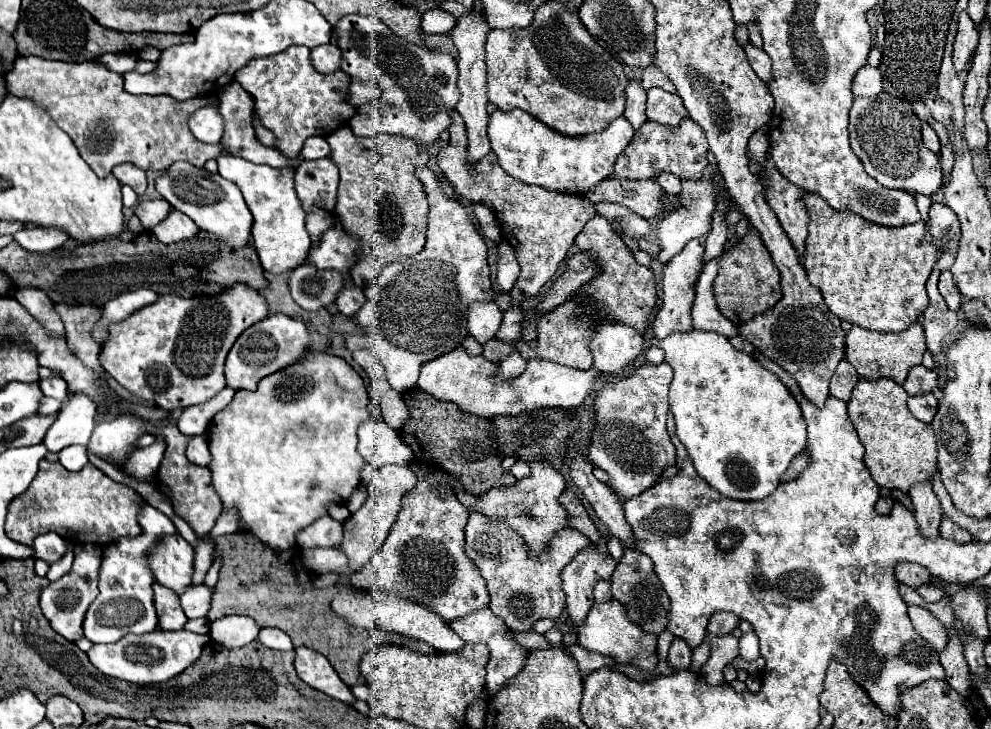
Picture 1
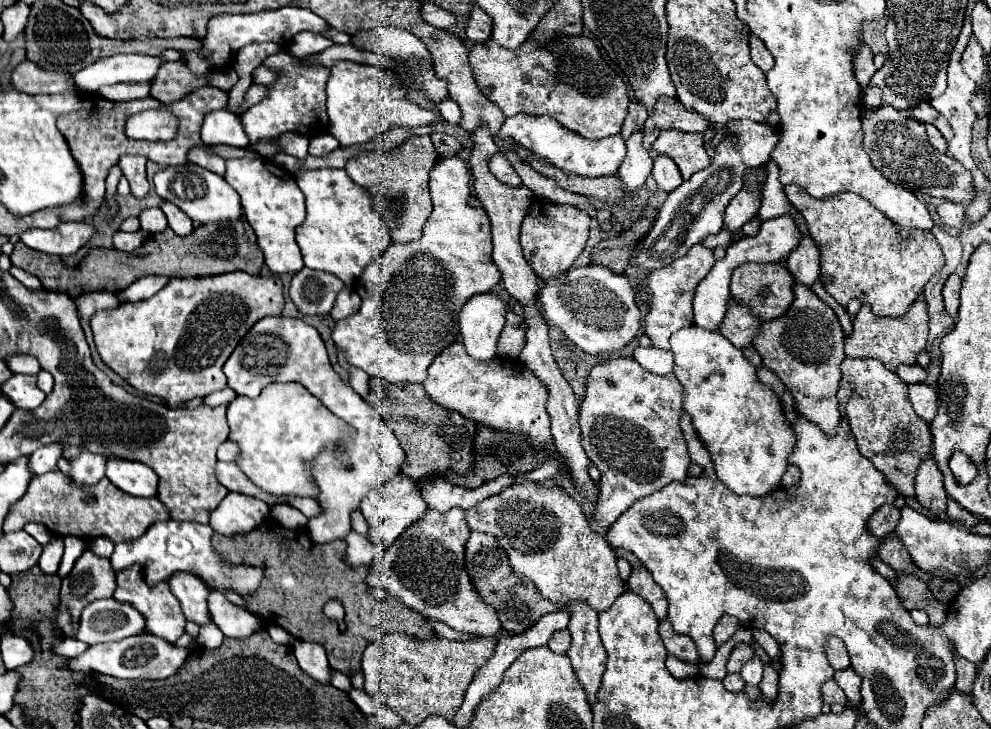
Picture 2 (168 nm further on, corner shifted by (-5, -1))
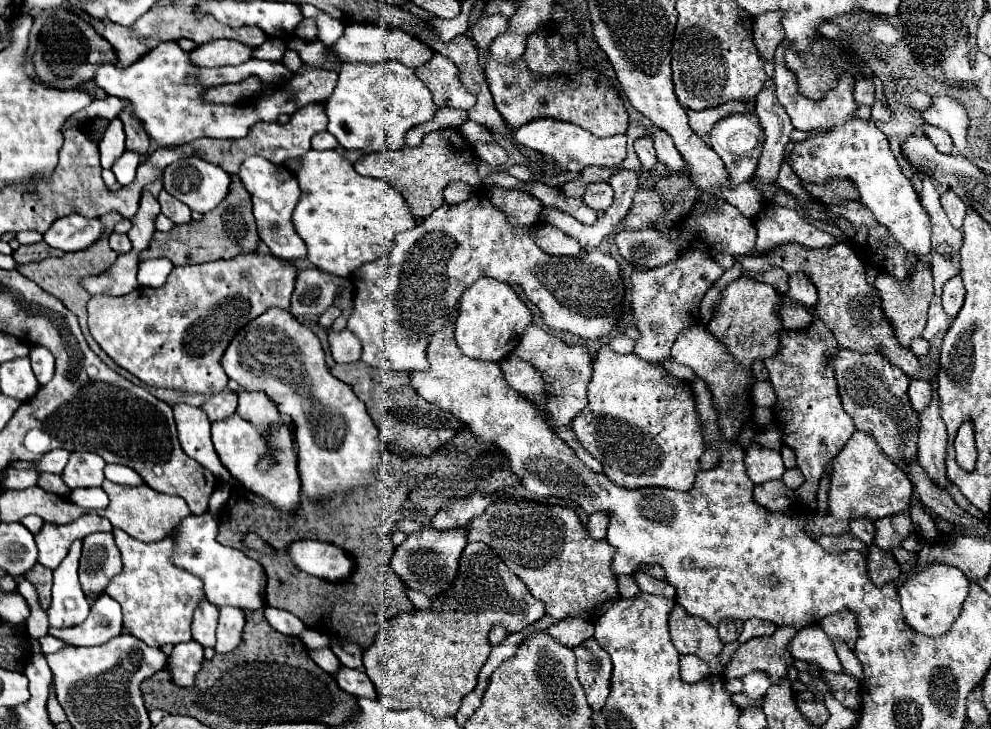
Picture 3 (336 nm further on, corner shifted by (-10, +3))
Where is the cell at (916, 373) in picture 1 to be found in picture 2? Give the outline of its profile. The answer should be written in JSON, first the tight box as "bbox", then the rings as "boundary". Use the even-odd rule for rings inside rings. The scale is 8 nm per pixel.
{"bbox":[896,365,926,385],"boundary":[[[900,365],[900,367],[896,369],[896,375],[898,375],[904,383],[908,383],[908,385],[912,385],[912,383],[922,383],[922,381],[926,379],[926,371],[924,371],[920,365]]]}

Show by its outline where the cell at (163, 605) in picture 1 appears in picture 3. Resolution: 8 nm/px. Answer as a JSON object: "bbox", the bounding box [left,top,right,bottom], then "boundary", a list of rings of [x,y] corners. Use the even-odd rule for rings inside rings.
{"bbox":[105,529,205,647],"boundary":[[[113,529],[113,537],[123,557],[123,571],[109,581],[105,593],[119,601],[119,605],[123,607],[125,629],[129,629],[131,635],[139,637],[141,641],[153,647],[161,647],[165,643],[177,645],[183,641],[191,641],[193,611],[205,593],[201,581],[195,575],[177,569],[169,561],[173,541],[165,539],[145,545],[129,537],[121,529]]]}

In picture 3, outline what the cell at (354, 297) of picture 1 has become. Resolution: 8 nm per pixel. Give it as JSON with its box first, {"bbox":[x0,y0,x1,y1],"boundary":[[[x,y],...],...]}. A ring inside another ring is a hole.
{"bbox":[319,305,343,329],"boundary":[[[331,305],[331,307],[329,307],[329,309],[319,317],[319,325],[325,327],[325,329],[329,329],[329,327],[333,325],[333,321],[335,321],[341,313],[343,313],[343,311],[341,311],[337,305]]]}

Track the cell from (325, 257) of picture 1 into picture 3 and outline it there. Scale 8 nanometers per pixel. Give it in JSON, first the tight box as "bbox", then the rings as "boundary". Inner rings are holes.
{"bbox":[293,149,417,277],"boundary":[[[311,149],[301,157],[295,175],[303,197],[293,213],[293,225],[309,249],[307,259],[325,273],[349,277],[363,263],[387,255],[397,233],[417,225],[401,193],[381,179],[359,175],[337,151]]]}

